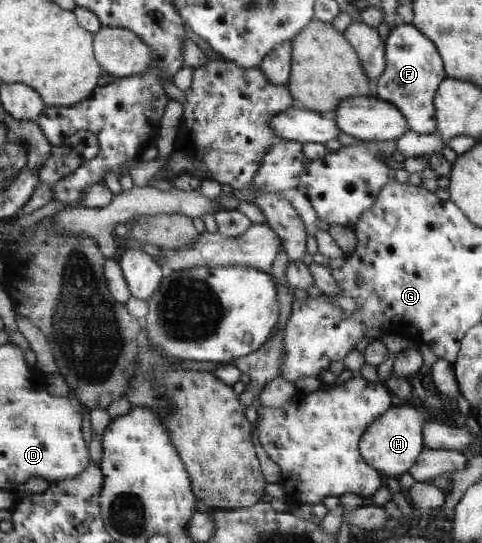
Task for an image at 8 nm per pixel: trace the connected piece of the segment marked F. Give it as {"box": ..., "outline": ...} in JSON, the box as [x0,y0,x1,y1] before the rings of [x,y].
{"box":[373,25,449,134],"outline":[[[414,25],[406,26],[385,41],[385,72],[375,84],[373,95],[398,107],[413,132],[433,134],[437,132],[434,96],[446,78],[449,77],[434,42]]]}

